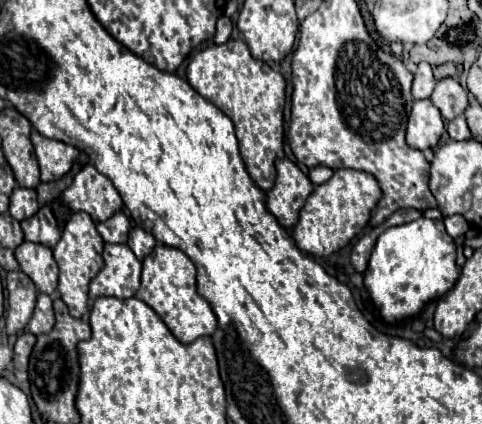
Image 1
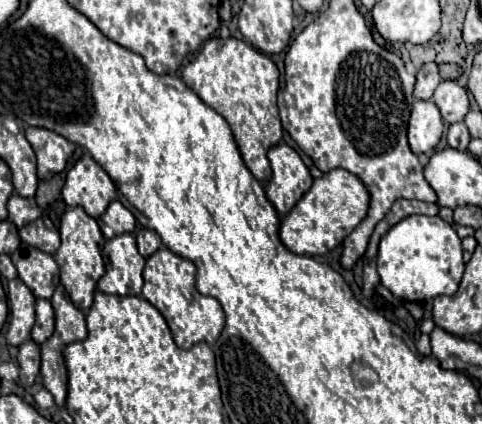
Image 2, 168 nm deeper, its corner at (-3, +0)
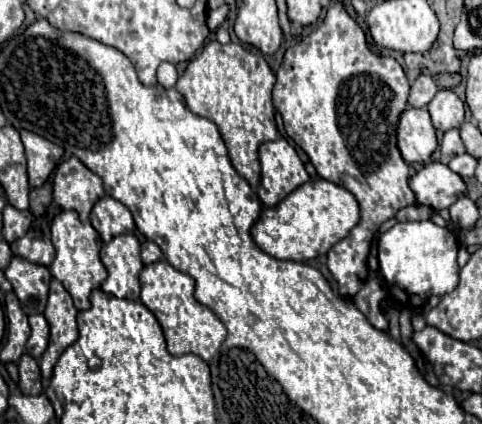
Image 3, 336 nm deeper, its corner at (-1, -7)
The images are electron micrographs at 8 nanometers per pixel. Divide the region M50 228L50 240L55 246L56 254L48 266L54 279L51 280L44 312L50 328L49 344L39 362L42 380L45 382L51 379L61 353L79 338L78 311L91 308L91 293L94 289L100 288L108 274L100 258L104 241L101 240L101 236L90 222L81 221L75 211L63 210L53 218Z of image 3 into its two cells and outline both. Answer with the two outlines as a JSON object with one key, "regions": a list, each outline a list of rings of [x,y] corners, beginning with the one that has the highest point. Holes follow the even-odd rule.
{"regions":[[[[63,210],[56,215],[50,228],[50,240],[55,246],[56,254],[48,269],[51,270],[52,277],[62,283],[65,290],[69,292],[78,311],[90,309],[91,293],[94,289],[100,288],[108,274],[100,258],[104,241],[90,222],[81,221],[77,212],[72,210]]],[[[57,279],[51,280],[44,317],[50,328],[49,344],[40,359],[42,380],[51,379],[59,356],[79,338],[78,310],[72,297]]]]}

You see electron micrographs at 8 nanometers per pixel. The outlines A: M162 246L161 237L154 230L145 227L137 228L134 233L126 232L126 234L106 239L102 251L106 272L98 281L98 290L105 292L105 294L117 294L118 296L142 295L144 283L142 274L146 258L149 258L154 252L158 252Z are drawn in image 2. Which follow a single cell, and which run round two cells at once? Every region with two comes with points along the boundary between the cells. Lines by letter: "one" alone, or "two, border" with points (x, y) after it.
A: two, border (134, 233), (137, 250), (145, 258)

